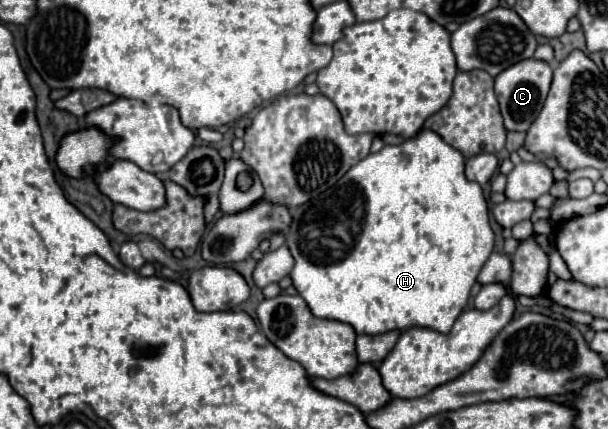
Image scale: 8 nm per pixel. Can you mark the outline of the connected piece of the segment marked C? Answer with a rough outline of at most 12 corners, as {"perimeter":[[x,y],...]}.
{"perimeter":[[521,60],[495,76],[505,128],[525,132],[543,108],[551,66]]}

